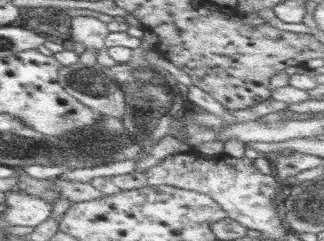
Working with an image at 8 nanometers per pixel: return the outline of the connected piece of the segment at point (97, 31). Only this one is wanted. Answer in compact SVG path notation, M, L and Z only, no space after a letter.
M90 16L71 17L71 41L79 42L85 50L93 50L94 54L104 47L105 37L108 35L106 24Z

